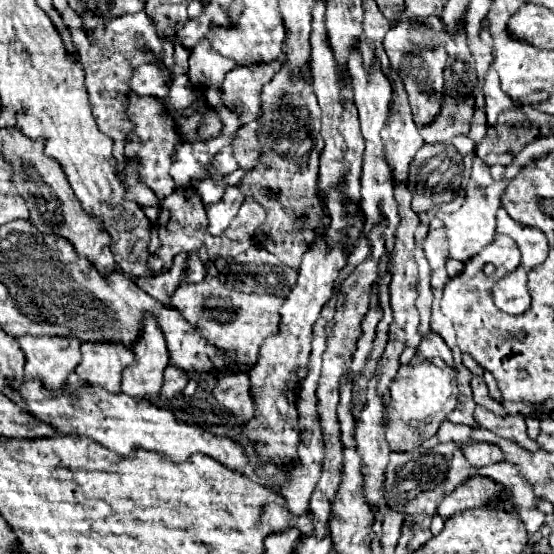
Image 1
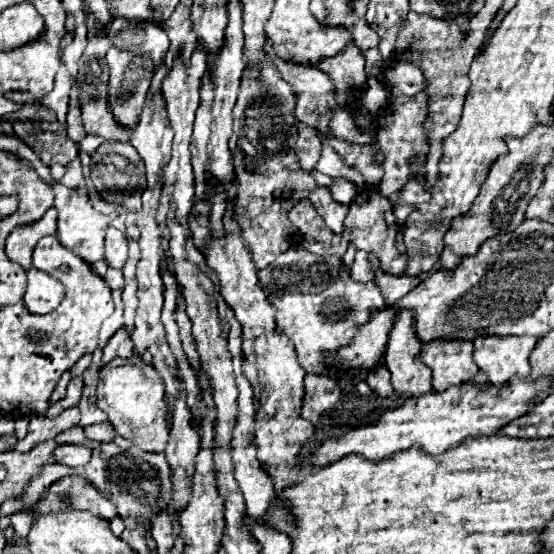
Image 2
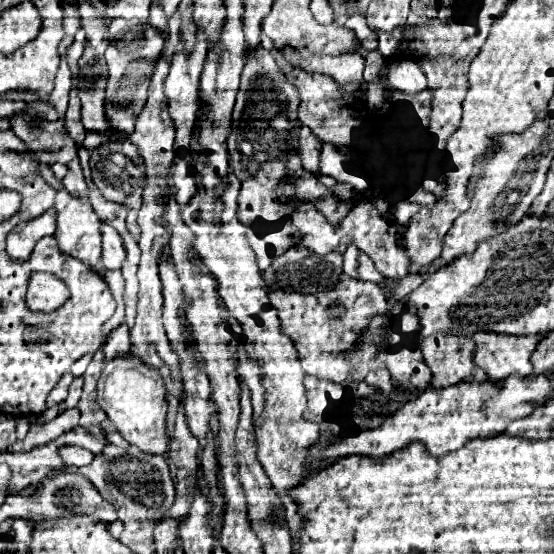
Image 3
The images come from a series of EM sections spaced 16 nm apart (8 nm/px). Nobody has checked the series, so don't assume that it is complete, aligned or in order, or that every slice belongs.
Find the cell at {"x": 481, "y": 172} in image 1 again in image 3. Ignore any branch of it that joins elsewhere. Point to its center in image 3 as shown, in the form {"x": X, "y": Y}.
{"x": 72, "y": 181}

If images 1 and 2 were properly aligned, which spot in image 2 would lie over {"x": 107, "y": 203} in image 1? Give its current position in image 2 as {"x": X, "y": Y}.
{"x": 446, "y": 203}

